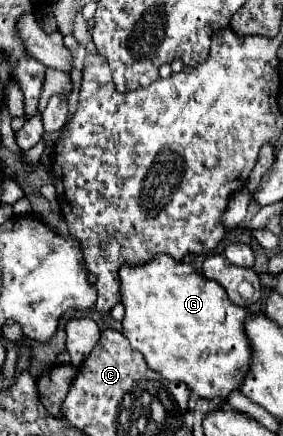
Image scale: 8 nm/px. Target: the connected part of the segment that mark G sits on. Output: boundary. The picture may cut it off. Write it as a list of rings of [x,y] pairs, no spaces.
[[[157,255],[145,265],[121,267],[121,303],[125,305],[123,329],[135,351],[141,351],[147,365],[169,381],[183,381],[195,395],[203,399],[221,399],[223,403],[233,391],[239,391],[249,365],[251,345],[245,335],[245,321],[253,317],[253,311],[229,301],[225,289],[211,279],[195,273],[187,263],[179,263],[169,255]]]

